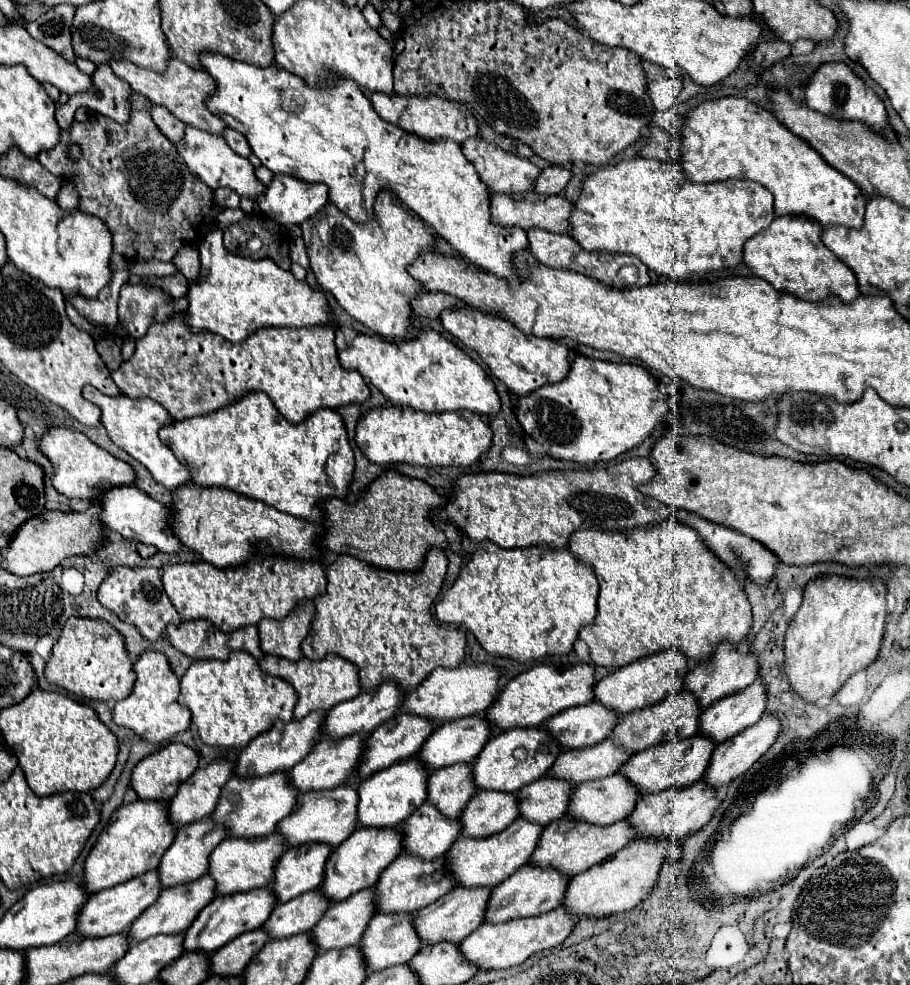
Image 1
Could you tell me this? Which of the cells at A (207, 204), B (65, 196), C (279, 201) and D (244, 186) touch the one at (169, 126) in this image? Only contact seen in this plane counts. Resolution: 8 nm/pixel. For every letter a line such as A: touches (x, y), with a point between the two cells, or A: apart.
A: touches (157, 127)
B: apart
C: apart
D: touches (181, 135)

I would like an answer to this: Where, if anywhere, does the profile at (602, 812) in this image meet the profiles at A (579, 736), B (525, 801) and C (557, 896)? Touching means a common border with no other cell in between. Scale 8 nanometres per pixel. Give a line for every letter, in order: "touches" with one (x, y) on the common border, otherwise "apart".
A: apart
B: touches (570, 799)
C: apart

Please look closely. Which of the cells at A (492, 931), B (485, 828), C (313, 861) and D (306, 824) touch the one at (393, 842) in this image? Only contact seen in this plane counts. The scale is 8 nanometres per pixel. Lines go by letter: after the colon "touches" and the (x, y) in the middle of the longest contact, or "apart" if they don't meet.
A: apart
B: apart
C: touches (325, 865)
D: touches (346, 838)

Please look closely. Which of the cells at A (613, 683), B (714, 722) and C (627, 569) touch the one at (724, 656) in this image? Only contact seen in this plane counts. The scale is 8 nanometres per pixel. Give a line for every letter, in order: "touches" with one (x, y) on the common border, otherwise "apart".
A: touches (686, 676)
B: touches (729, 695)
C: touches (714, 648)

